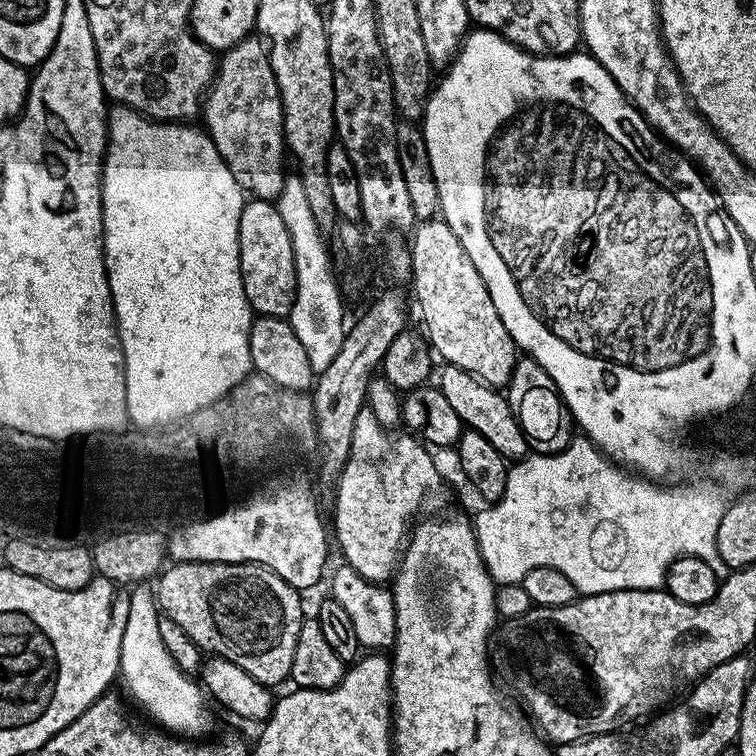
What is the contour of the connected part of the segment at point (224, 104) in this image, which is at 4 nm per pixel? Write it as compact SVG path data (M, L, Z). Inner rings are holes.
M249 38L238 42L229 52L219 57L216 79L208 89L202 101L202 121L208 136L214 142L218 154L230 166L230 174L240 183L241 189L249 197L258 200L275 201L284 188L286 171L284 172L284 111L280 101L278 82L274 78L274 70L270 66L270 58L265 41L260 38Z

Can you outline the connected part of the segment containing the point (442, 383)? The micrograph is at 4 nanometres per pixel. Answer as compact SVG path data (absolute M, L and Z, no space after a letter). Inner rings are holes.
M444 364L441 369L438 387L442 394L446 394L446 402L450 402L450 406L454 406L454 414L458 414L458 418L463 424L471 431L482 434L482 438L486 438L486 442L490 442L490 446L494 446L494 450L498 450L498 454L502 454L504 459L509 462L523 460L525 456L529 455L530 447L527 436L517 422L516 415L510 410L507 395L503 391L494 389L489 384L483 384L477 376L453 364Z

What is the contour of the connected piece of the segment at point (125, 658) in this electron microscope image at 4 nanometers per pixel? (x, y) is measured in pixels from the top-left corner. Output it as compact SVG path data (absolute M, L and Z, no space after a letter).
M148 586L133 587L128 597L126 630L122 634L119 679L124 679L125 690L136 699L137 706L150 719L161 724L161 729L188 738L203 737L200 735L212 724L209 701L201 685L190 678L189 673L182 671L170 654L166 654L166 646L162 646L162 634L158 634L159 621L153 589Z

